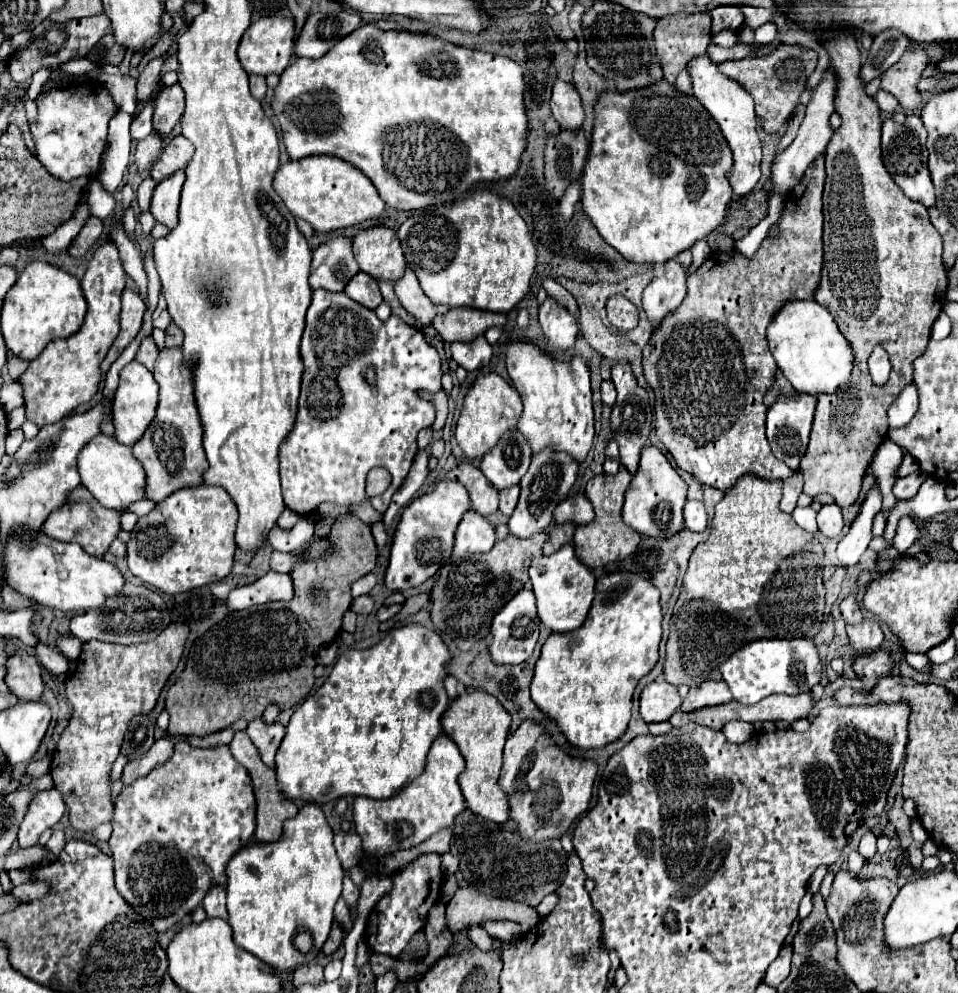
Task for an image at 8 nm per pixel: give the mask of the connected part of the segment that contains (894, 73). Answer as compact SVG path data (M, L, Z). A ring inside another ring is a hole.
M923 45L907 49L905 55L899 59L899 63L889 67L881 75L881 89L895 95L895 99L901 103L903 109L915 111L921 105L921 93L917 89L917 83L921 79L927 61L929 59Z

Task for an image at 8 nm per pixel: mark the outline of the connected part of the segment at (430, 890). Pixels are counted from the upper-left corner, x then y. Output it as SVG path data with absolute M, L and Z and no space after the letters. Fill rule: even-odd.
M429 853L429 855L419 855L411 863L407 863L401 871L391 875L393 887L389 893L385 893L377 905L373 907L367 929L365 929L365 939L367 945L377 951L385 953L397 959L401 951L407 947L409 939L425 927L425 919L429 909L439 901L441 895L441 883L443 883L443 871L441 871L441 855Z

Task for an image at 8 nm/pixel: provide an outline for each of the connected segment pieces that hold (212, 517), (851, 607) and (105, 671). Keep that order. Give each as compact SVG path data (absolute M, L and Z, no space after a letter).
M199 485L199 487L187 487L179 489L173 495L169 495L163 503L157 503L155 509L141 517L131 531L131 537L127 541L127 561L129 571L139 577L141 581L157 587L159 591L167 595L185 593L195 587L203 587L207 583L221 581L229 575L233 569L233 557L235 557L235 525L237 525L237 507L233 499L215 485Z
M857 591L849 593L843 601L841 601L841 613L845 617L847 623L859 623L863 619L861 609L859 609L859 601L857 601Z
M171 623L159 637L139 645L111 645L103 641L87 641L83 643L83 651L77 659L77 669L71 675L67 687L67 697L73 705L73 713L69 725L63 729L57 749L53 751L51 761L51 777L55 789L63 795L69 807L69 821L79 831L93 831L101 823L109 823L113 819L113 801L111 801L111 767L121 751L125 729L135 715L147 715L165 687L169 675L175 671L185 641L189 635L189 627L185 623Z

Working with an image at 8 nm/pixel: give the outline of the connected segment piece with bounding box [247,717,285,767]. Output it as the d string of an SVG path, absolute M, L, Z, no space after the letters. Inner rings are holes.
M259 717L259 719L249 721L247 733L253 739L253 743L257 745L257 749L261 751L263 763L267 767L275 767L275 753L285 737L285 727L281 723L265 723Z

